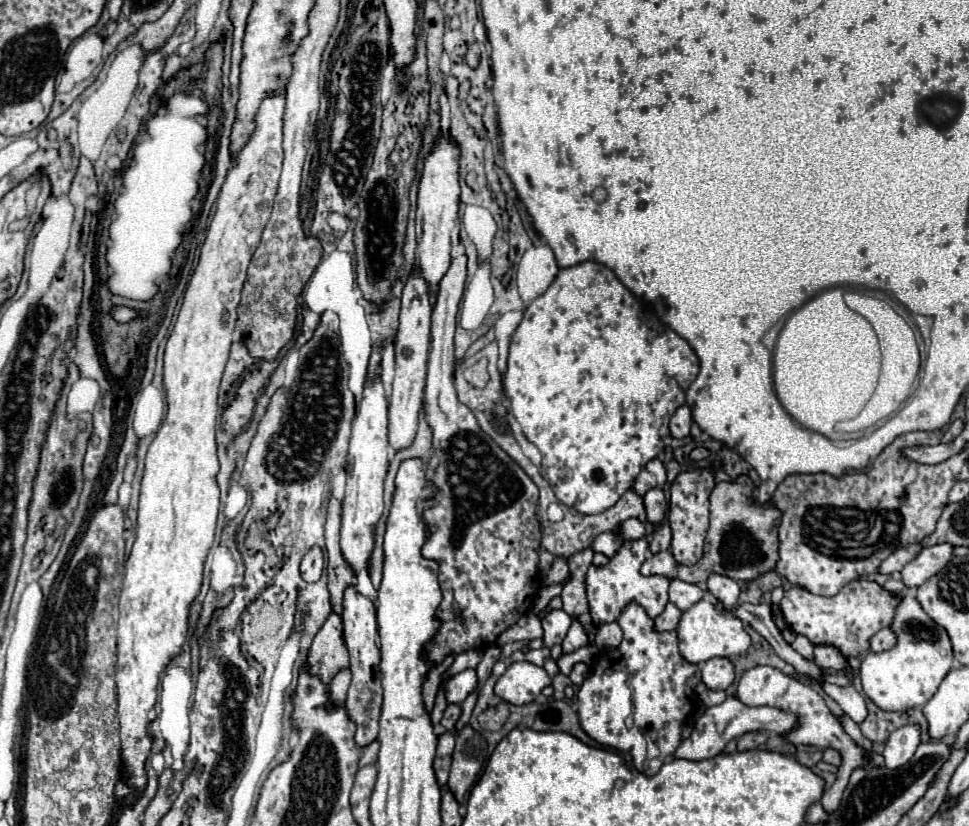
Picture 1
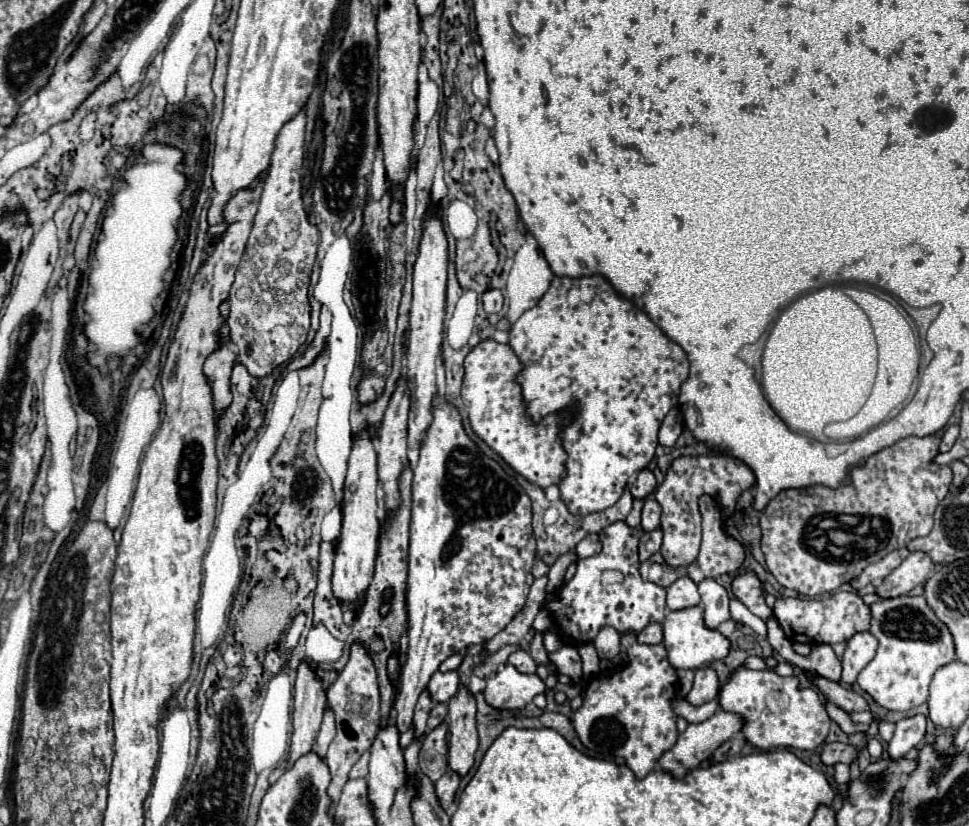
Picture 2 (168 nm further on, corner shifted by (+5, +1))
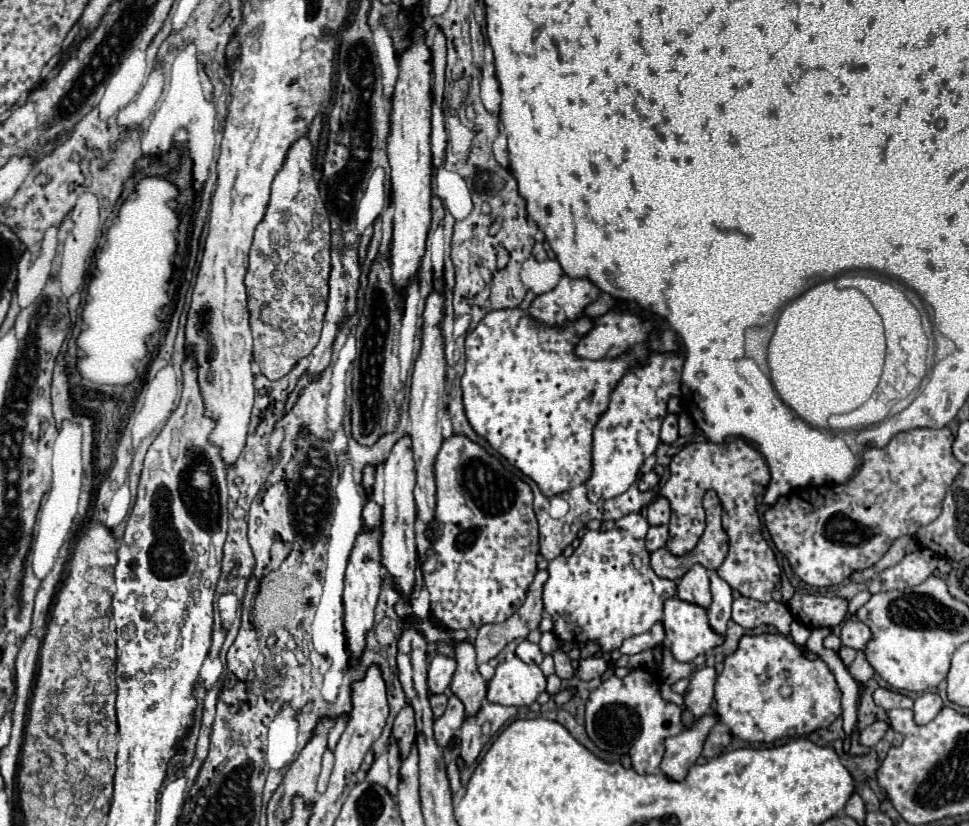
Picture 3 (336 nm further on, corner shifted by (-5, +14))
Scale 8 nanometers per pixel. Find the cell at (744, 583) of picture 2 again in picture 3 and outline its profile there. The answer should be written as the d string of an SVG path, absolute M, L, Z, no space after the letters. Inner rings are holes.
M742 438L722 444L714 442L688 444L672 458L670 478L660 488L660 494L670 502L672 508L672 518L668 524L670 538L666 542L666 548L674 556L684 556L696 546L704 530L702 496L708 490L714 490L722 502L723 529L729 538L729 551L717 574L742 596L760 602L770 602L772 592L780 582L780 568L776 564L772 548L762 536L762 524L756 512L756 490L764 490L768 482L770 472L764 456L756 448L746 444L746 440Z

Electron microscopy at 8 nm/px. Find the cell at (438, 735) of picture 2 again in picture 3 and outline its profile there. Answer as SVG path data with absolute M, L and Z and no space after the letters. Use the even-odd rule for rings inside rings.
M450 696L446 712L434 722L434 736L438 740L438 746L446 748L452 736L460 730L462 722L464 722L464 704L458 700L458 696Z

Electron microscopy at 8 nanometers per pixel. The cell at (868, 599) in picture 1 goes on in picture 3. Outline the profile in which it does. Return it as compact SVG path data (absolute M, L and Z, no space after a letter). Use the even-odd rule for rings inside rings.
M794 594L788 602L792 616L808 628L834 628L846 620L846 600Z

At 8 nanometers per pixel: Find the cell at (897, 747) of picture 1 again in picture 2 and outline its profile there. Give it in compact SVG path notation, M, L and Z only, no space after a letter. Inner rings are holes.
M914 715L906 717L896 723L894 737L888 743L888 757L890 759L900 759L904 757L910 749L914 749L926 733L926 717L924 715Z

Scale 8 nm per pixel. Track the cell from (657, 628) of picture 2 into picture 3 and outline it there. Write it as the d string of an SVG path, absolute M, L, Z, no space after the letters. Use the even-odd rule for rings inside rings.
M658 622L648 632L624 640L624 644L620 646L620 654L632 656L632 654L638 654L644 650L652 650L654 646L658 646L662 642L664 642L664 628L662 628L662 622Z

